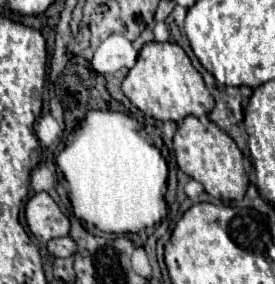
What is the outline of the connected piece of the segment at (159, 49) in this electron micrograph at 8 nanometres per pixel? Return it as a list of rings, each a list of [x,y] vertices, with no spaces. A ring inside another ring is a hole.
[[[147,42],[137,56],[137,64],[125,76],[121,90],[133,106],[137,106],[143,114],[155,120],[179,122],[189,114],[201,118],[207,116],[215,106],[213,96],[205,88],[201,74],[193,68],[185,50],[175,42],[163,42],[163,44]]]

